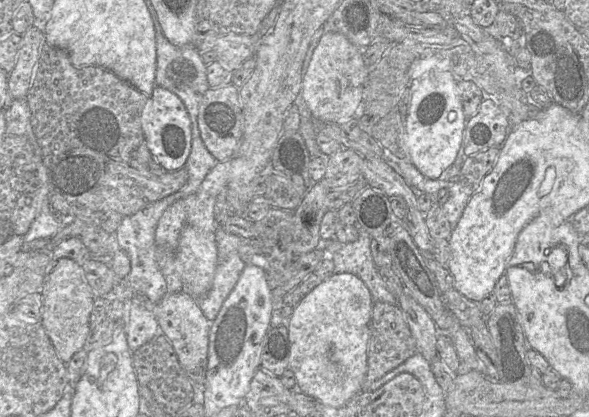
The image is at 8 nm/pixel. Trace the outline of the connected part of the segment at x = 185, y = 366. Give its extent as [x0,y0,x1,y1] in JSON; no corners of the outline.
[154,292,211,386]

